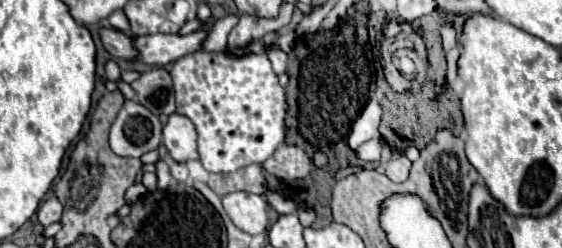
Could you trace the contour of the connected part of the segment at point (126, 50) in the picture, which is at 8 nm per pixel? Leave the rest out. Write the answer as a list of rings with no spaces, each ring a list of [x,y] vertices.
[[[102,27],[100,29],[100,41],[102,45],[106,47],[106,51],[112,55],[112,57],[120,57],[120,59],[136,59],[136,53],[134,53],[134,47],[130,45],[130,37],[124,35],[122,31],[116,31],[116,29],[106,29]]]

